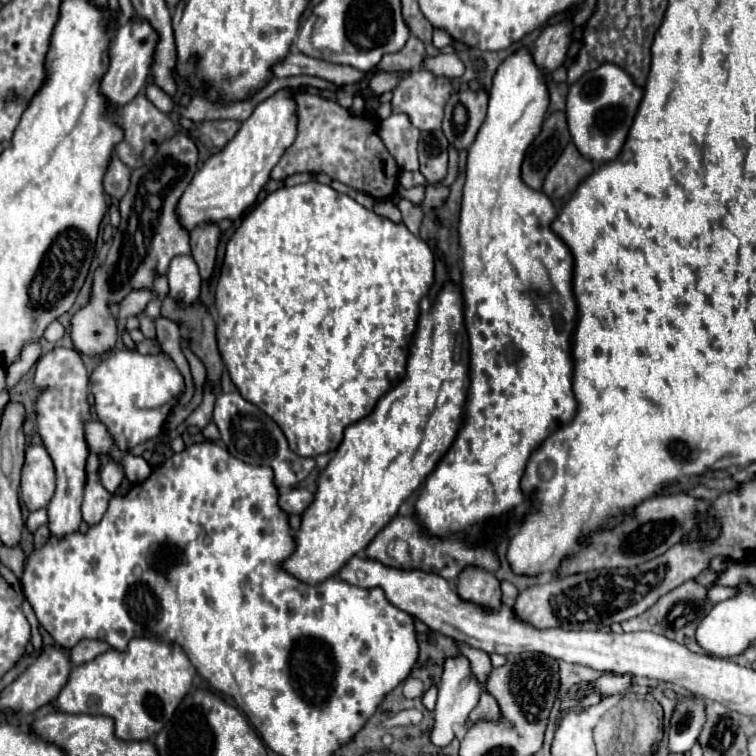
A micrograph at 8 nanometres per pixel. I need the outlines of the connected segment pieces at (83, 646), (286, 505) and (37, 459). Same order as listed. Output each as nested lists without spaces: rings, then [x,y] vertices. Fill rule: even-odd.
[[[82,639],[76,647],[70,649],[70,659],[74,665],[82,665],[86,661],[92,661],[96,655],[104,653],[108,649],[108,643],[104,641],[92,641],[92,639]]]
[[[292,489],[292,491],[280,495],[278,505],[290,515],[294,515],[294,513],[302,515],[312,501],[314,501],[314,493],[312,491],[308,491],[308,489]]]
[[[28,445],[22,467],[20,495],[30,511],[46,507],[54,495],[56,477],[48,451],[42,445]]]

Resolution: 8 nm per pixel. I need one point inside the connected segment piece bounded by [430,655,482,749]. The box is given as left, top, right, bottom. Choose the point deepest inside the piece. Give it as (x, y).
(458, 693)

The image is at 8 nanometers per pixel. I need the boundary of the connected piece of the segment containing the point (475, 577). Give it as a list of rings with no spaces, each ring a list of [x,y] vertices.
[[[468,567],[460,573],[456,581],[456,593],[462,601],[476,603],[490,611],[498,611],[502,607],[498,579],[492,573],[478,571],[474,567]]]

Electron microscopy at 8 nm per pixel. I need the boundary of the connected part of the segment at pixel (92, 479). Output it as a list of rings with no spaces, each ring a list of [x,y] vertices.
[[[88,473],[88,481],[86,481],[86,493],[84,493],[84,503],[82,503],[82,519],[88,525],[94,525],[102,519],[102,515],[106,513],[108,501],[110,501],[110,493],[104,489],[104,485],[100,483],[98,473]]]

